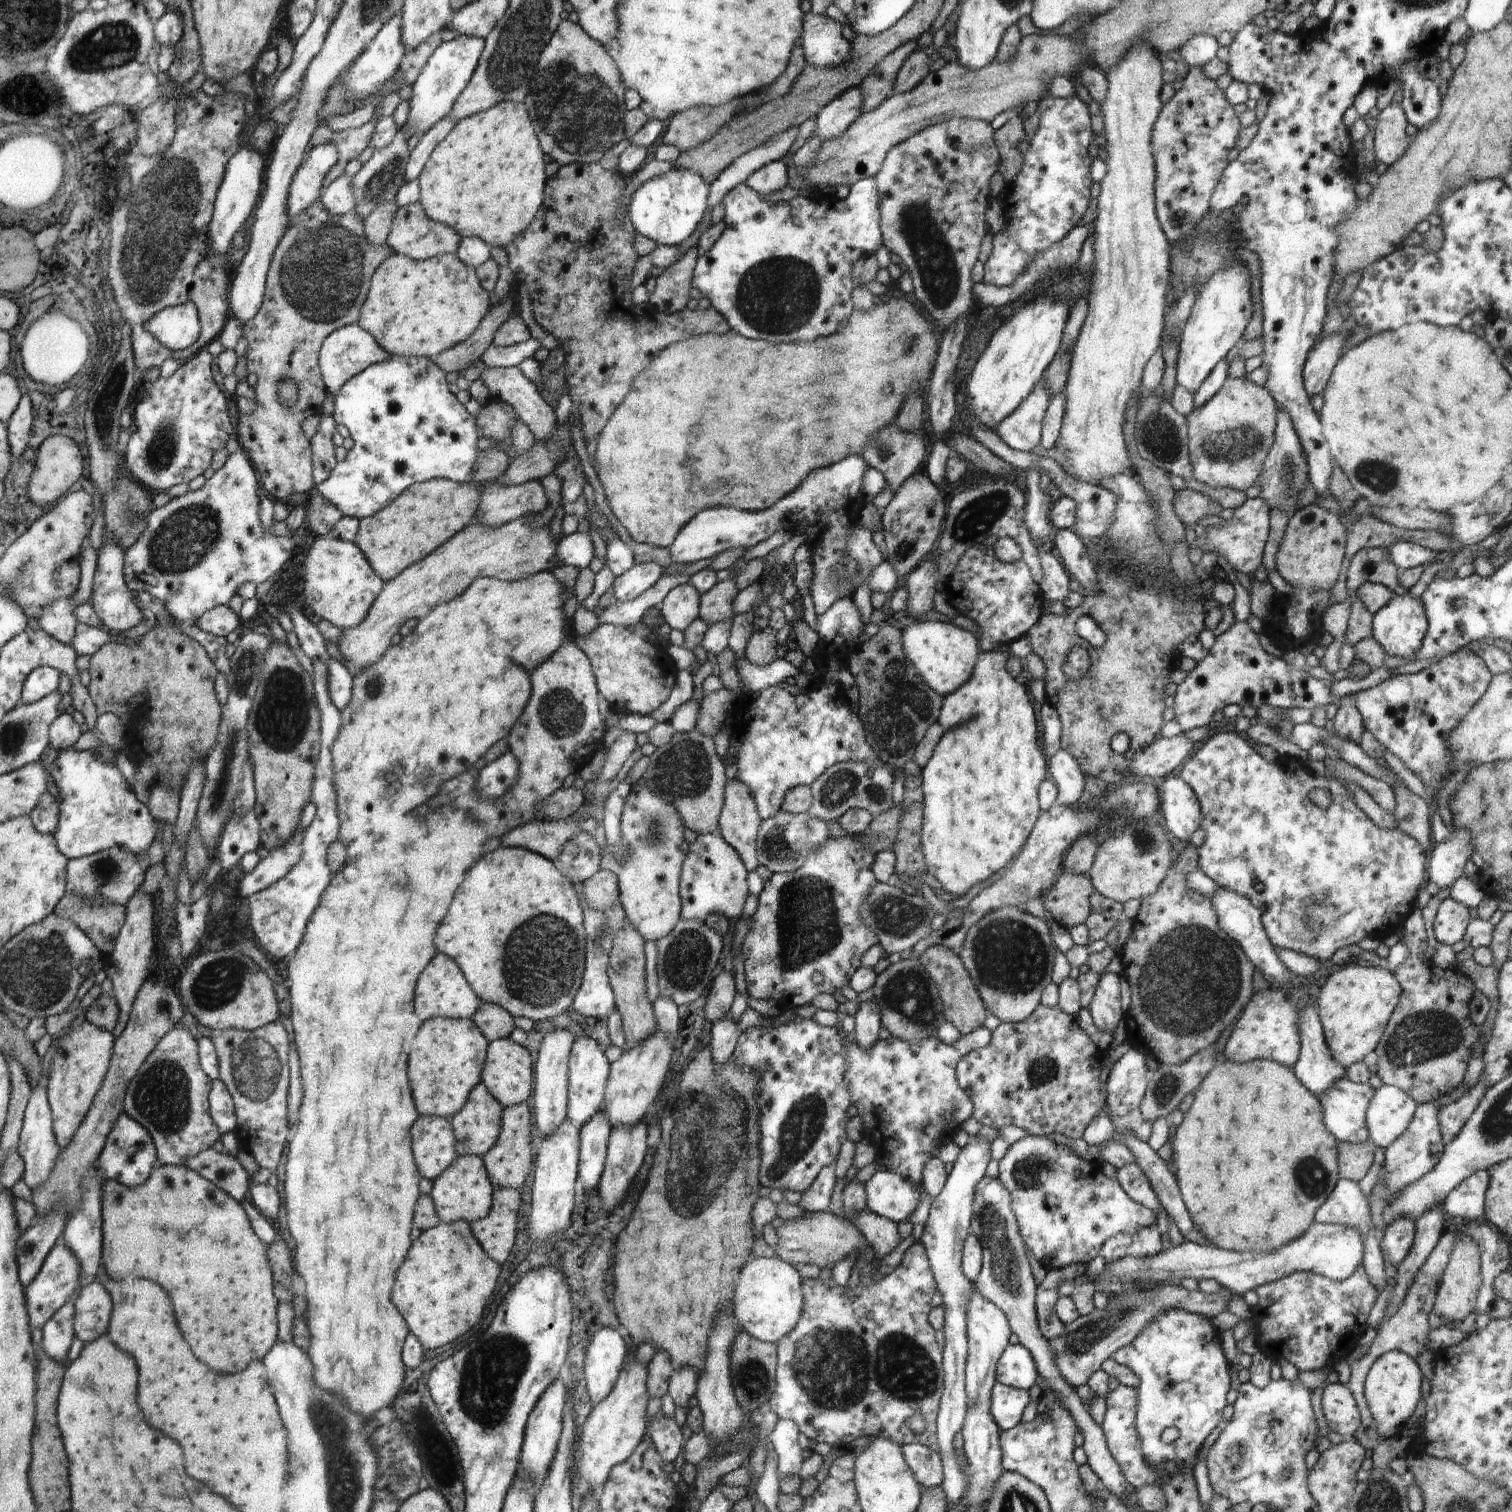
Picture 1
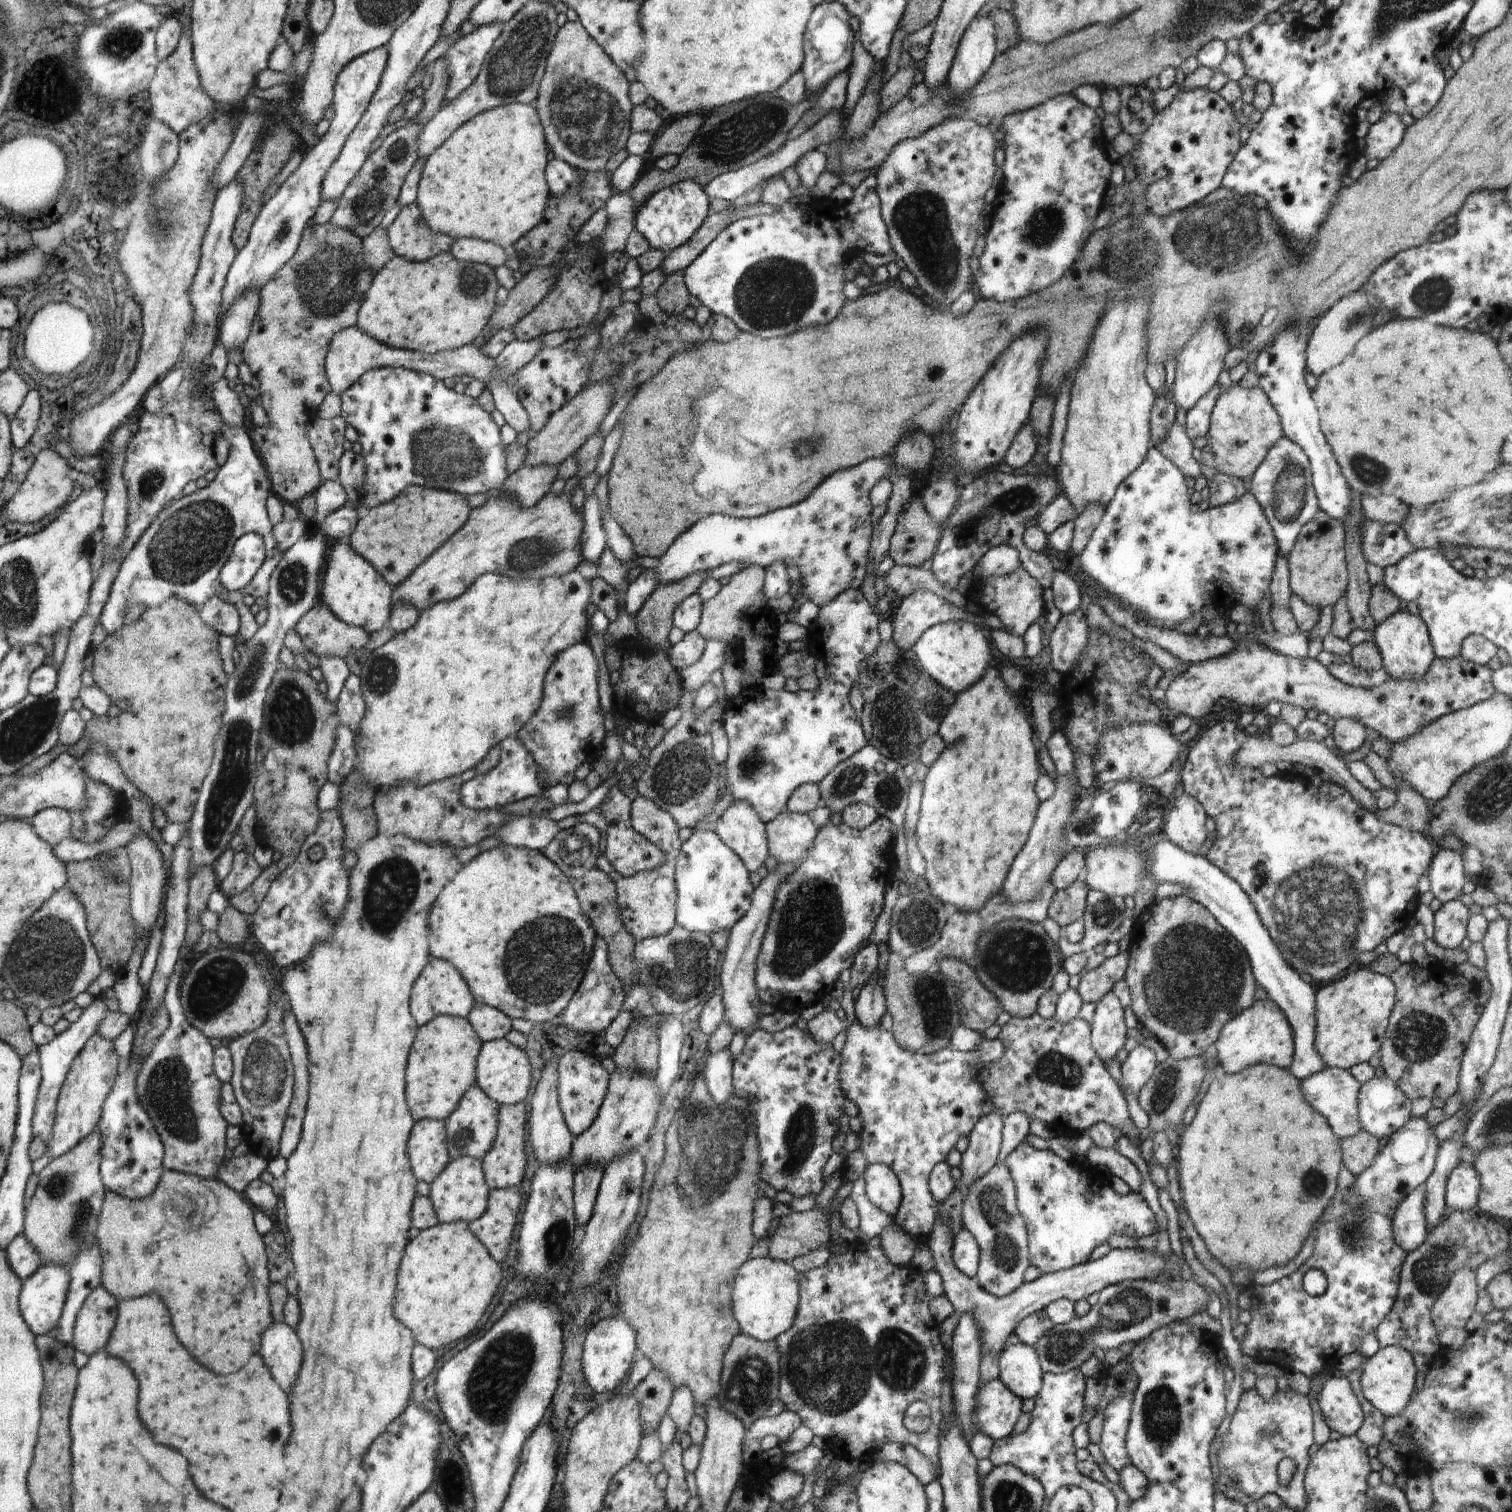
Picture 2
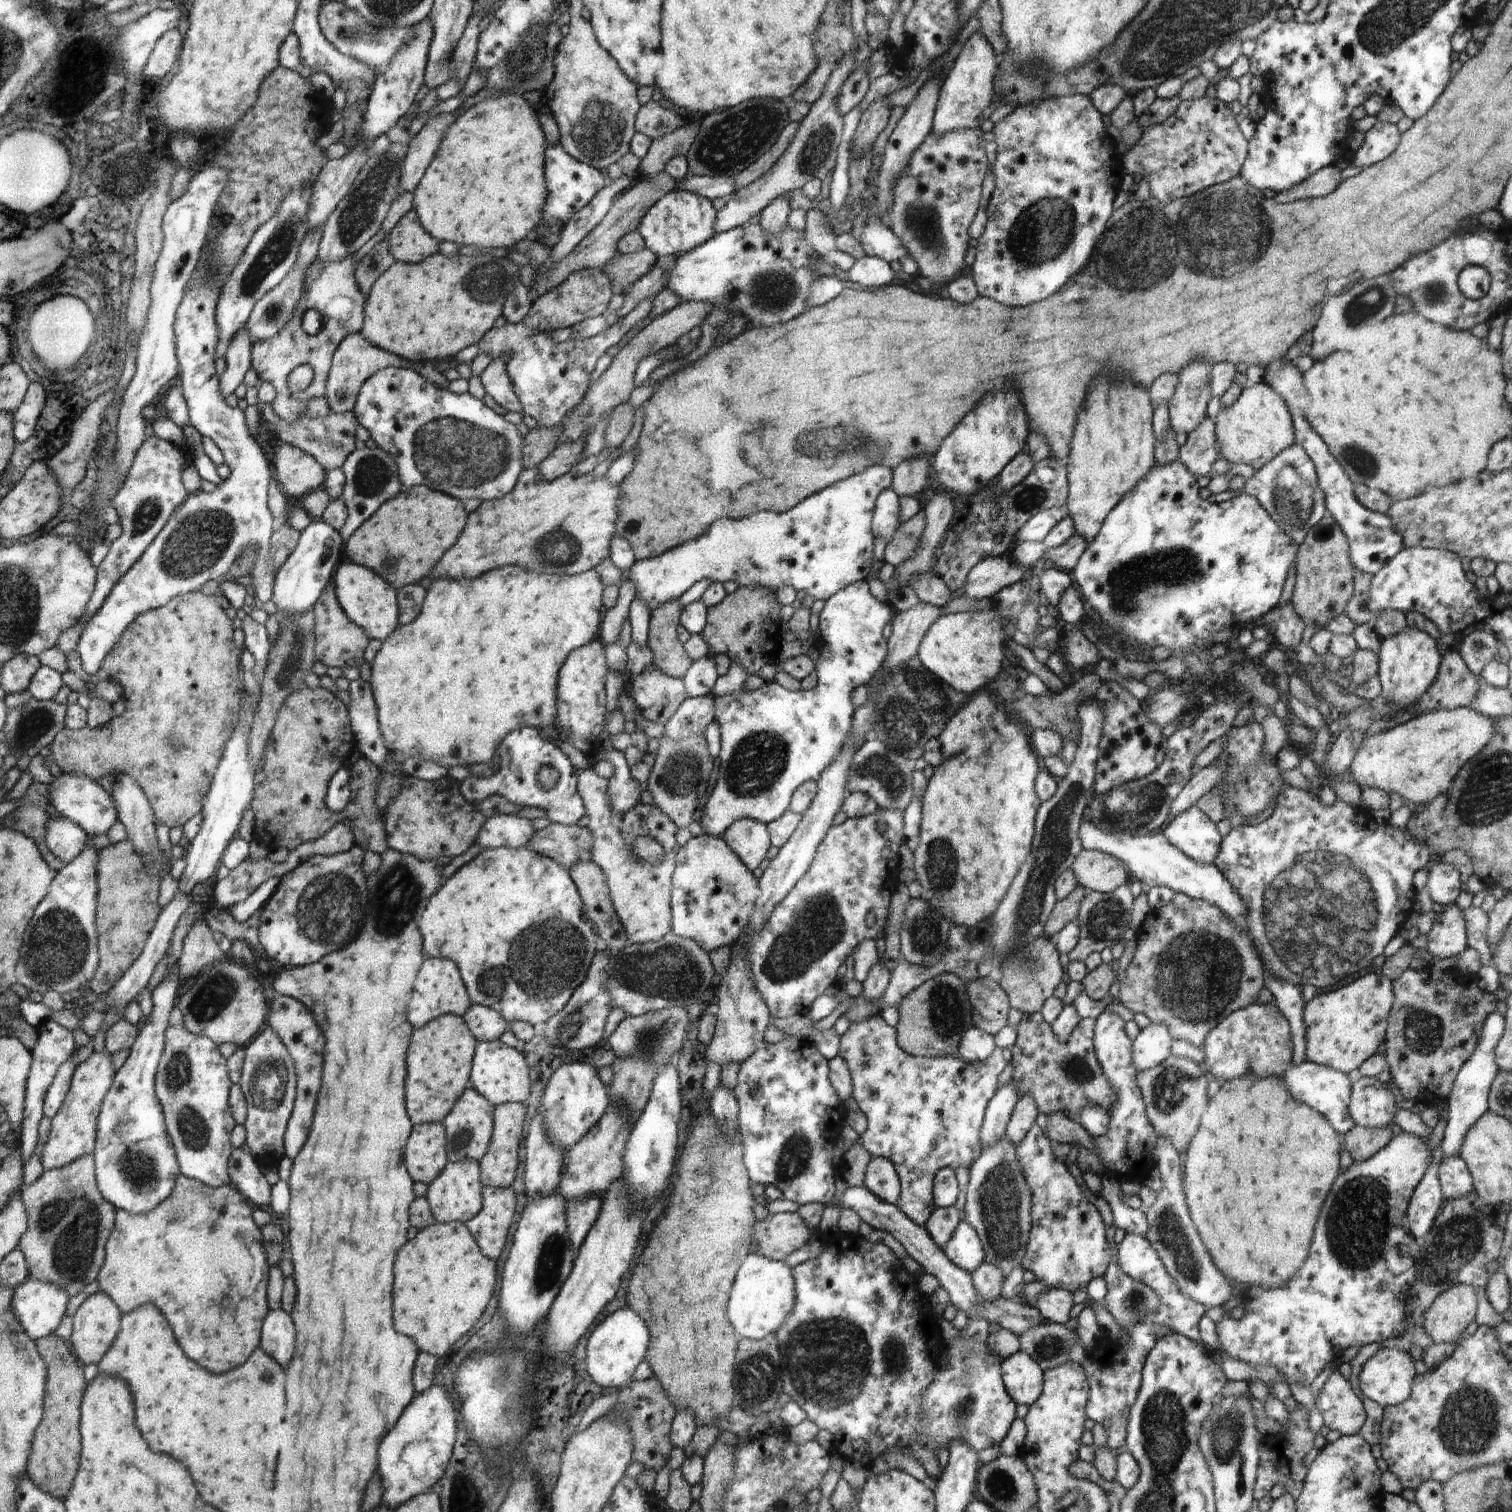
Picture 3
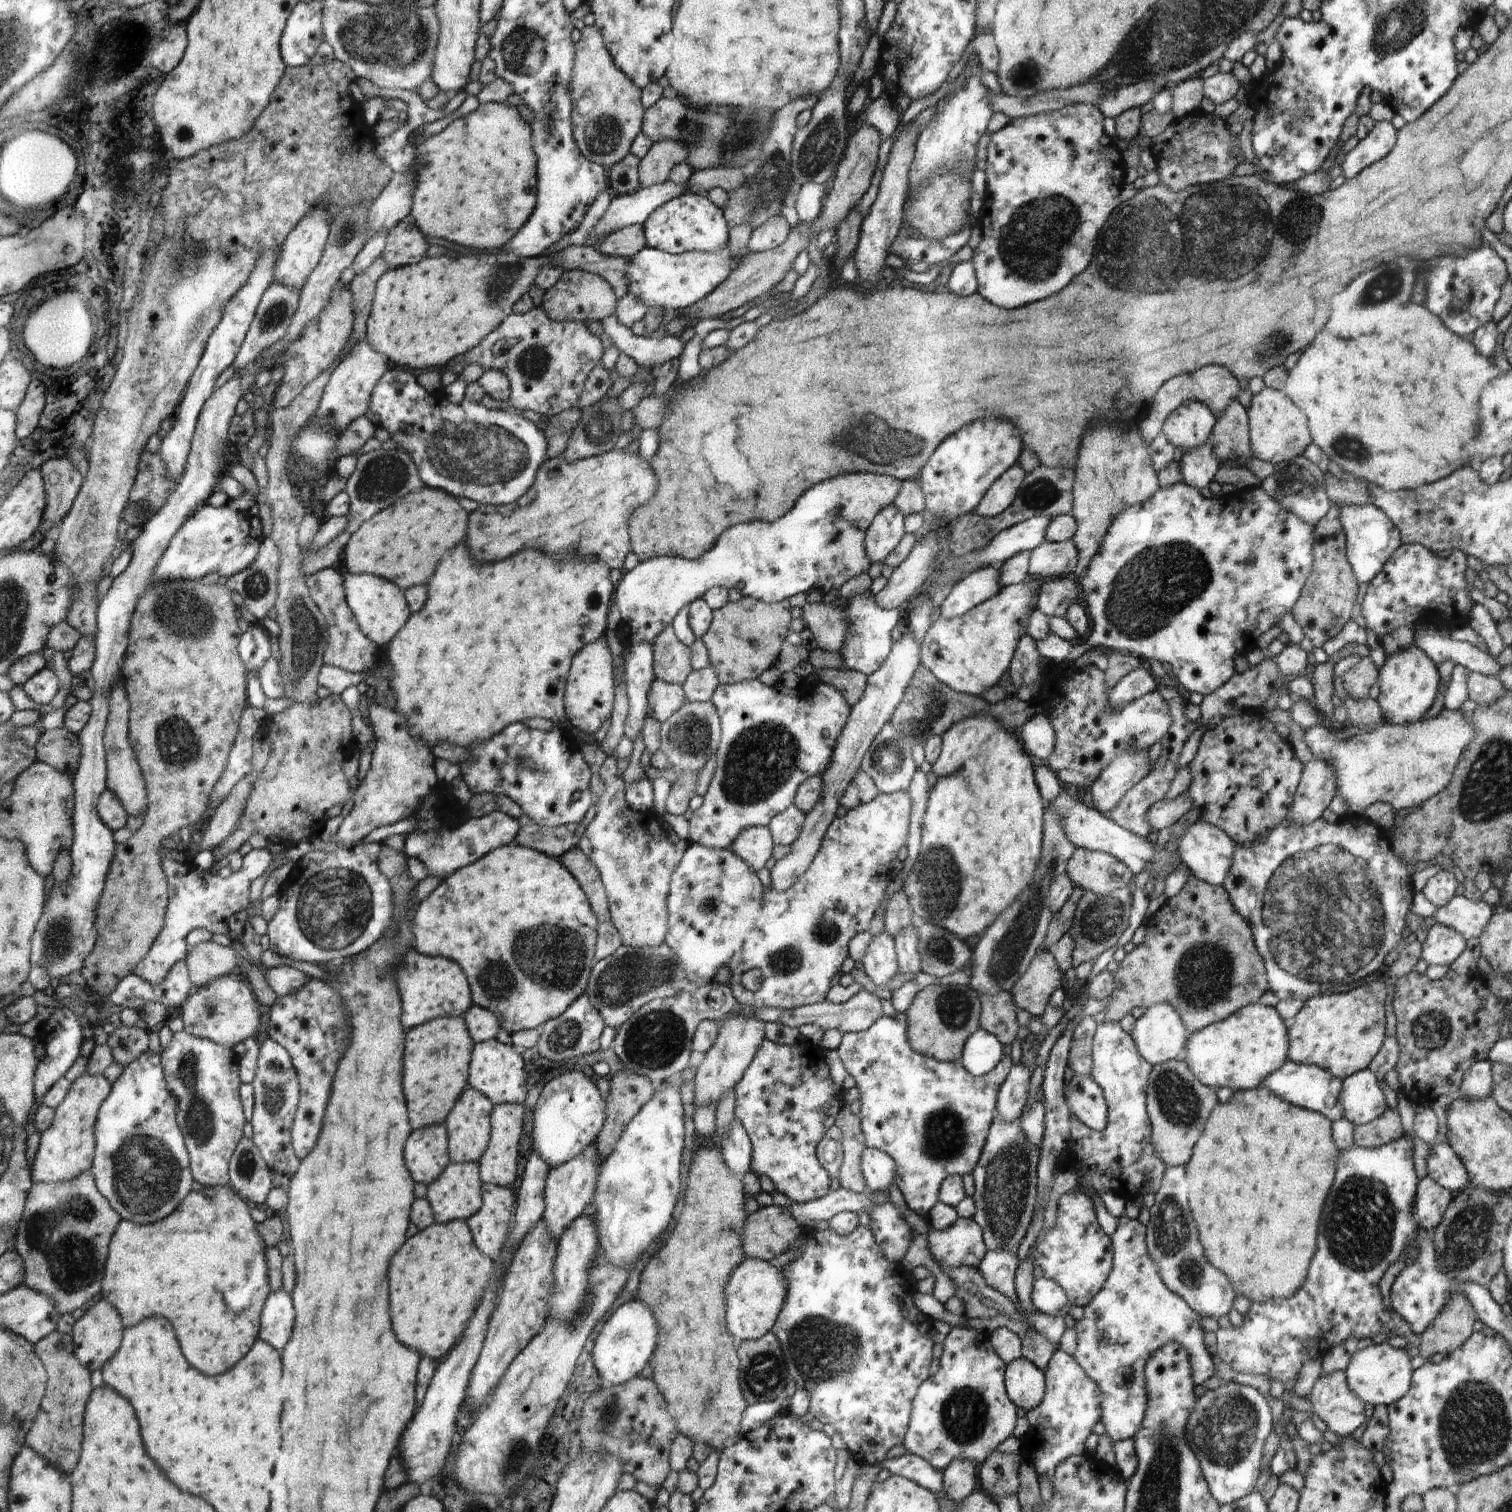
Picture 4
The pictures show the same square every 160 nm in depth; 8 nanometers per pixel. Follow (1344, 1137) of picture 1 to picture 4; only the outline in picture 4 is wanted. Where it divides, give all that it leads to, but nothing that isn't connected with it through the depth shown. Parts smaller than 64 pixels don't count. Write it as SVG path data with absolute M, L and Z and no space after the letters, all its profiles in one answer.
M1287 1060L1278 1070L1269 1074L1261 1086L1268 1087L1270 1092L1280 1096L1282 1100L1288 1100L1290 1104L1296 1104L1296 1106L1327 1116L1332 1122L1340 1120L1344 1116L1344 1109L1340 1102L1343 1081L1316 1065Z

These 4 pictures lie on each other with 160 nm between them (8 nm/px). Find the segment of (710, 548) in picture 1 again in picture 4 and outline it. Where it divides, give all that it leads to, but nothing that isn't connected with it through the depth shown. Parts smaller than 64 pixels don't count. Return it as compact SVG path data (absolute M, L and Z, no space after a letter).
M848 473L838 475L826 480L826 482L816 484L816 488L812 488L810 492L807 491L806 494L798 500L795 506L792 507L792 512L788 512L788 516L784 516L784 520L776 519L772 522L768 522L756 519L744 524L736 524L735 527L728 528L728 530L724 531L722 536L720 536L720 539L716 540L715 546L696 560L688 560L679 556L664 555L639 562L634 568L632 568L632 570L623 572L620 584L616 587L616 606L618 606L621 612L621 620L624 622L624 626L626 626L628 632L630 632L630 642L632 642L632 644L642 641L648 641L650 644L654 643L656 636L660 635L660 632L662 632L664 627L667 627L667 624L674 622L675 616L678 615L678 612L680 612L684 606L689 605L696 599L700 599L701 596L706 594L706 592L712 587L724 587L728 590L730 590L730 588L737 588L740 590L742 596L752 597L767 603L779 603L781 600L789 599L795 594L805 593L808 592L808 590L813 590L815 588L822 590L822 582L824 582L824 584L826 584L826 582L832 582L832 588L838 591L842 588L842 585L845 582L850 580L850 578L854 578L854 576L858 576L858 574L862 574L862 572L869 572L871 560L865 551L866 530L868 530L872 519L878 514L878 512L880 512L880 510L882 510L882 508L884 508L884 506L888 506L888 504L895 502L902 486L903 481L890 475L877 475L876 473Z

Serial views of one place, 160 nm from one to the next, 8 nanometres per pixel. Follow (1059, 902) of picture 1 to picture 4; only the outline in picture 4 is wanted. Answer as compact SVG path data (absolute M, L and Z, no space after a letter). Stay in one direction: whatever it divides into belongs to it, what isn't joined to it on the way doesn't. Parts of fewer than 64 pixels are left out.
M1074 886L1072 894L1062 905L1058 912L1053 913L1049 922L1049 927L1044 937L1042 949L1048 950L1056 944L1062 935L1071 930L1073 918L1077 909L1078 901L1082 898L1085 890L1082 887Z

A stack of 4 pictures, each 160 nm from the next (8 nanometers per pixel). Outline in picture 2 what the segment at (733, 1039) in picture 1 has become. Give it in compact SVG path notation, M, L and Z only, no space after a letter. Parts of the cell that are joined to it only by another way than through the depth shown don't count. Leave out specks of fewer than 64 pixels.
M727 1048L712 1052L702 1067L713 1103L722 1106L733 1094L733 1054Z

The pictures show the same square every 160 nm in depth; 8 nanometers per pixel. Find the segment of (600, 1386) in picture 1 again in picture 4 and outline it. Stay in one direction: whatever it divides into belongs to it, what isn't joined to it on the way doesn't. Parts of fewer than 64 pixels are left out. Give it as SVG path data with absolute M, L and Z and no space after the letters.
M630 1300L622 1304L606 1320L598 1334L592 1353L594 1366L605 1385L619 1385L634 1379L648 1364L658 1342L657 1322L654 1314L640 1300Z

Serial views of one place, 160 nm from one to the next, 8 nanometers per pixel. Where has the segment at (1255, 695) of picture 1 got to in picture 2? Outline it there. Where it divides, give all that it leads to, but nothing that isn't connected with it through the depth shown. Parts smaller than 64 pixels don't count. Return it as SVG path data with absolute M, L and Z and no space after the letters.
M1247 635L1235 636L1235 641L1235 647L1227 653L1194 663L1188 670L1175 676L1168 689L1165 690L1165 703L1175 716L1186 714L1192 721L1202 718L1202 716L1208 715L1213 705L1217 703L1216 701L1222 697L1232 700L1240 706L1247 706L1254 711L1264 711L1271 700L1276 700L1281 704L1302 707L1305 711L1312 708L1319 713L1326 712L1332 721L1344 717L1353 718L1361 722L1370 732L1387 738L1392 745L1395 745L1396 743L1403 744L1406 739L1419 733L1437 718L1460 709L1470 708L1472 705L1490 698L1496 691L1491 679L1491 668L1488 665L1474 664L1460 655L1449 659L1436 657L1420 678L1410 680L1390 678L1378 686L1362 688L1344 684L1341 680L1334 678L1328 669L1316 659L1310 657L1299 659L1278 654L1260 642L1251 641Z

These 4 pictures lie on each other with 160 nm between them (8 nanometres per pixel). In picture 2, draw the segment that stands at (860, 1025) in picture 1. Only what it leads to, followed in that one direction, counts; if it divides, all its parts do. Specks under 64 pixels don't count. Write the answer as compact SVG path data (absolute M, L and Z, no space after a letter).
M868 982L855 1000L855 1018L864 1028L878 1027L886 1014L886 1001L882 983Z

